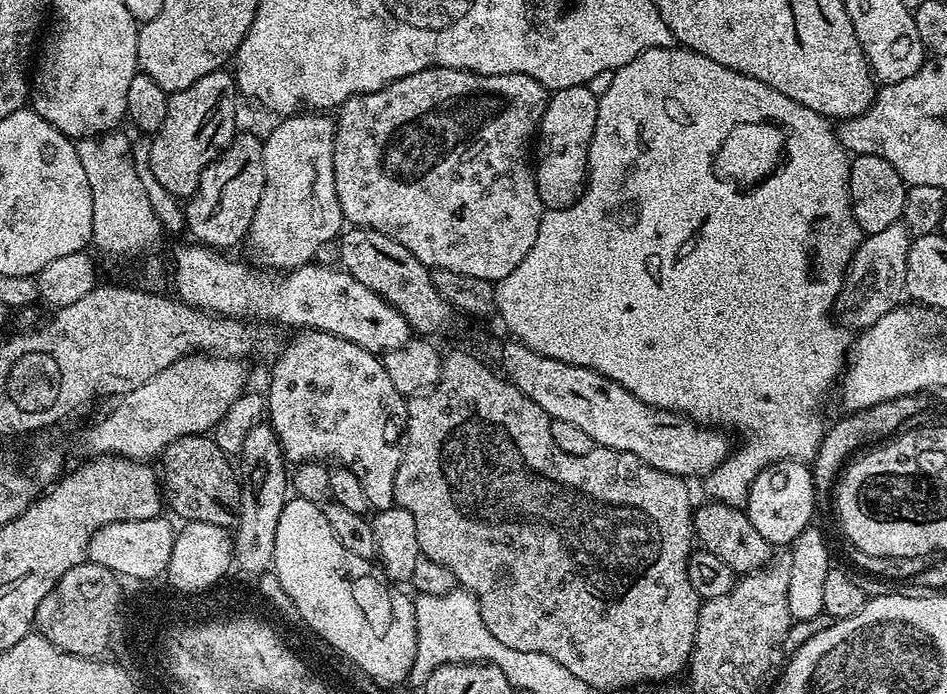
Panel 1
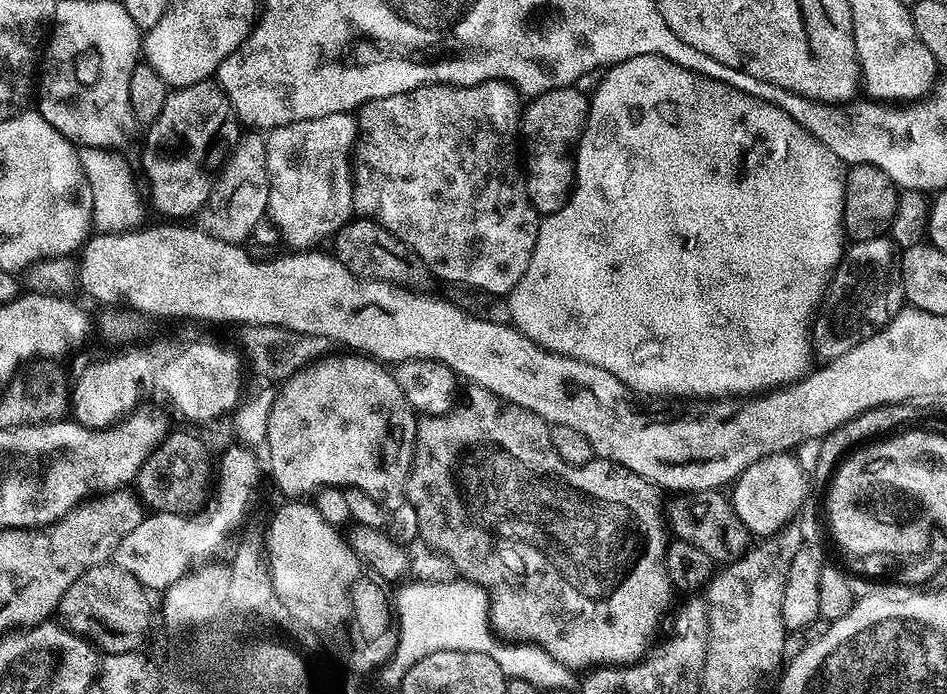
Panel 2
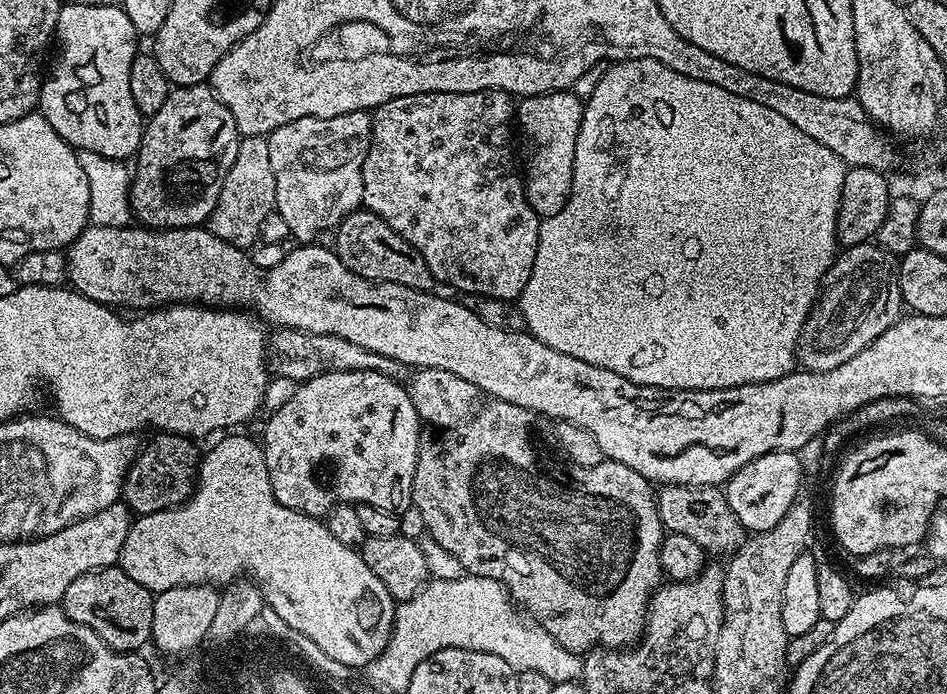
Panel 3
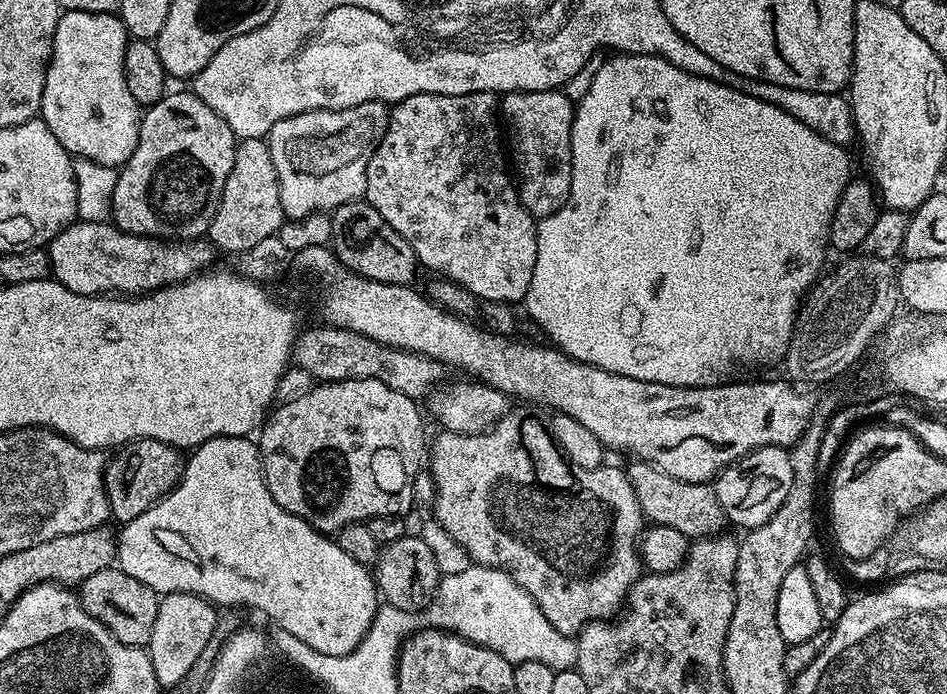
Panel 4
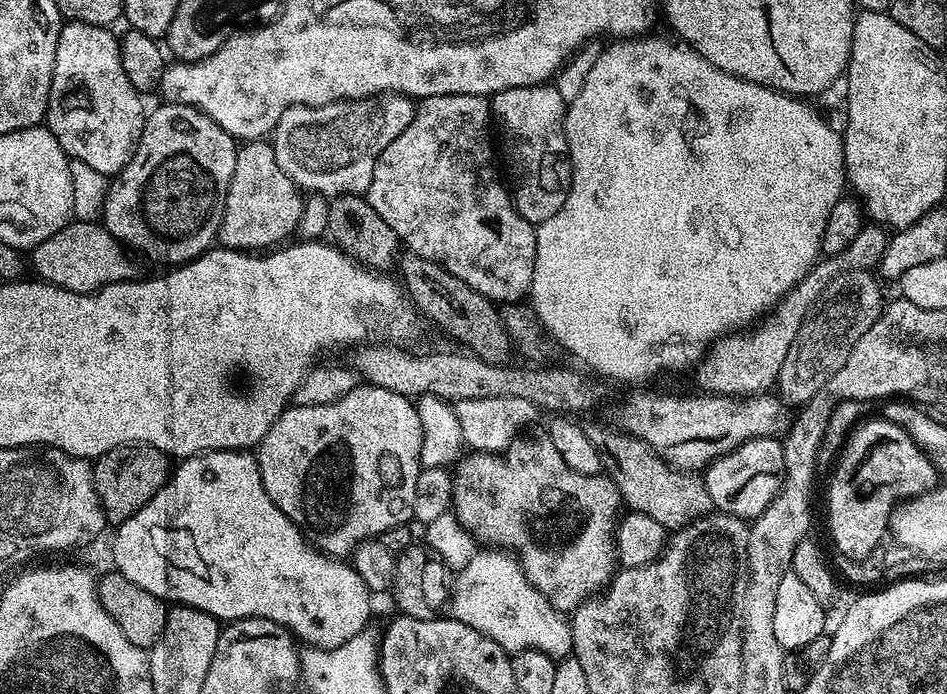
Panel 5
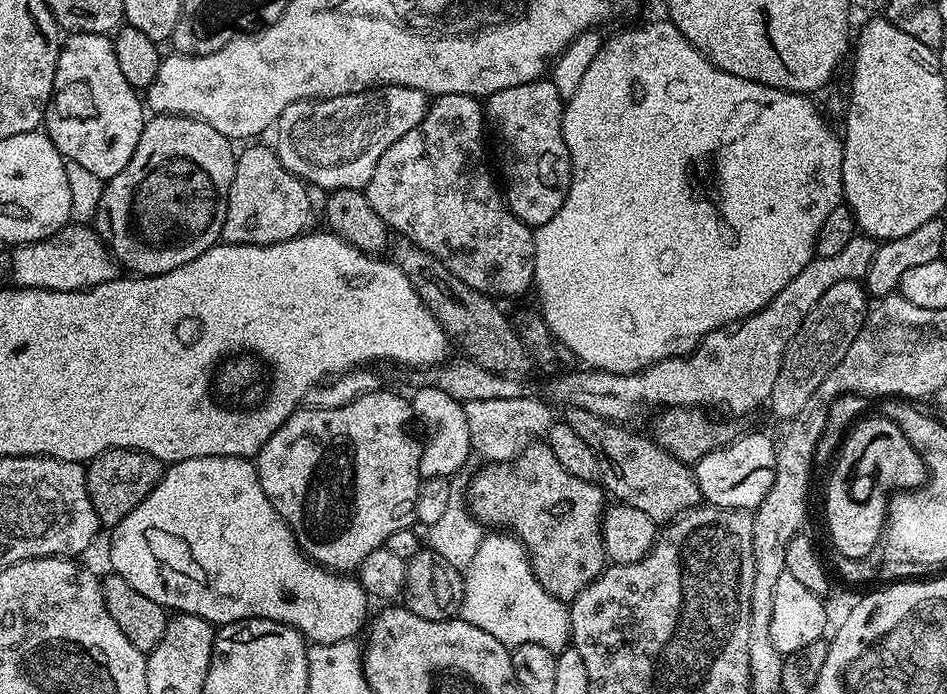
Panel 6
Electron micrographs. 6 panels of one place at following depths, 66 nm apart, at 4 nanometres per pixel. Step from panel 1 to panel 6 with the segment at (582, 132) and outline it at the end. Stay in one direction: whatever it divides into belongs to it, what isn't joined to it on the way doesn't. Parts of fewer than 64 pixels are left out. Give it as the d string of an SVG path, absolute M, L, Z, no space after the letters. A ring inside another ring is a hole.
M548 78L498 90L486 100L487 123L491 131L493 128L500 132L500 144L504 147L502 191L506 203L523 224L533 229L550 222L562 210L570 190L572 159L562 134L565 103Z

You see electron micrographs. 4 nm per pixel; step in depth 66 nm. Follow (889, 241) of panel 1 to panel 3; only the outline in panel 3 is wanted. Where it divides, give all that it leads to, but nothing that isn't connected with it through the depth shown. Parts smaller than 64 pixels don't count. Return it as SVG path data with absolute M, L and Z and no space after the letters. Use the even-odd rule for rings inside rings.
M869 242L853 248L844 248L828 267L824 283L818 293L818 299L800 332L800 342L796 346L796 358L799 367L806 372L825 372L834 366L842 366L846 358L854 358L858 350L870 346L902 315L900 298L900 277L893 257L880 247L879 243Z

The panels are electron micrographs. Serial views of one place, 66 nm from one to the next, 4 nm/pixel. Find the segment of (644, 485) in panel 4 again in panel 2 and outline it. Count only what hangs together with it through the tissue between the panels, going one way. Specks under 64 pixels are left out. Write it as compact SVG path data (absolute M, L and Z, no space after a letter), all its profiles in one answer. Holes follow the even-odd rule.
M717 489L689 493L676 498L668 512L668 522L673 535L698 546L718 564L729 564L743 556L751 547L752 535L745 523L738 518L731 499Z

